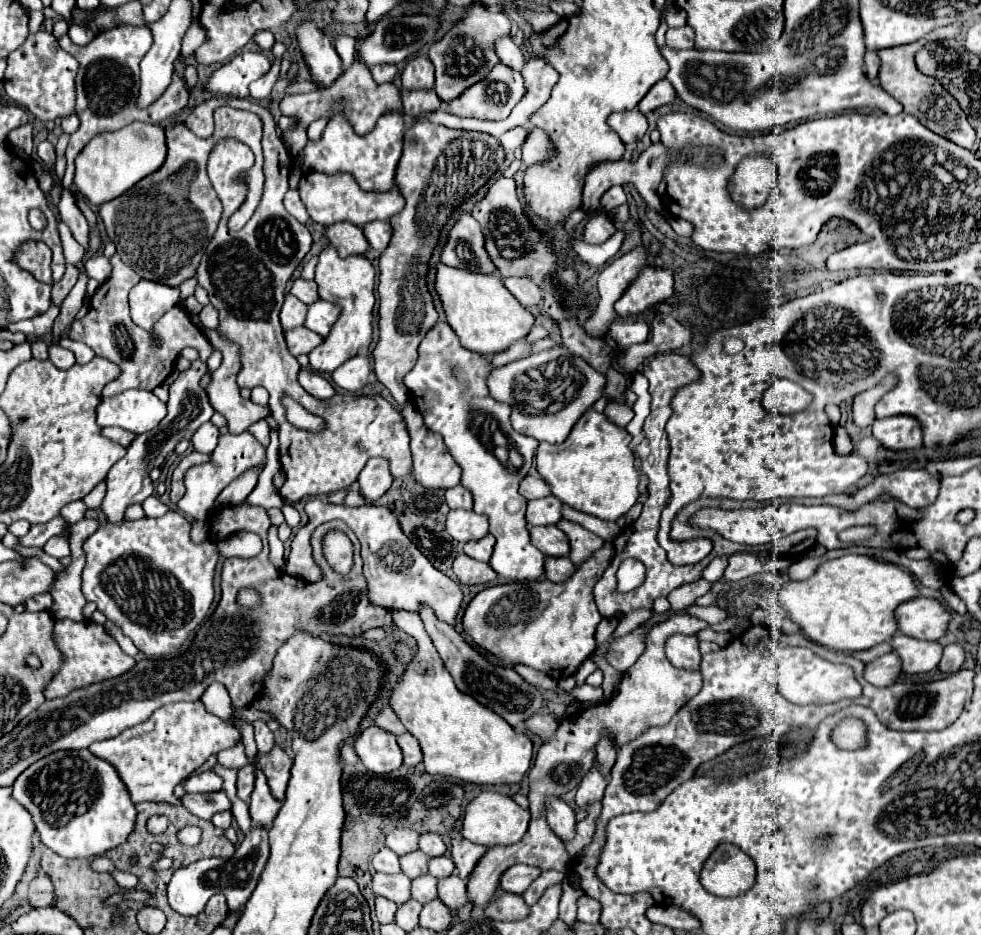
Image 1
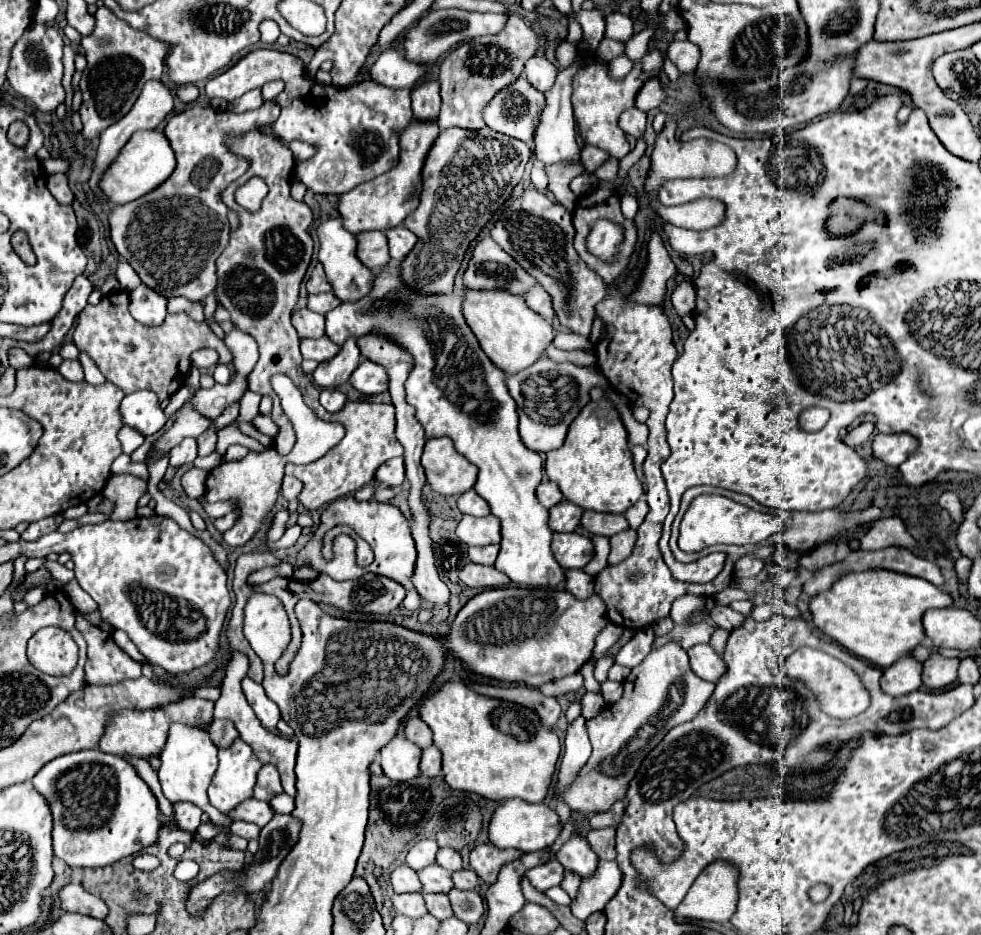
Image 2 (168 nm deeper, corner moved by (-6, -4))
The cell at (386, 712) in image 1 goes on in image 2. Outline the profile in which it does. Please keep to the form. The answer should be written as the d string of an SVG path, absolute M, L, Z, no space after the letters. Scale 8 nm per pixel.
M412 710L406 720L406 738L420 748L432 746L432 730L428 728L428 724L424 724L424 720L420 720L418 710Z

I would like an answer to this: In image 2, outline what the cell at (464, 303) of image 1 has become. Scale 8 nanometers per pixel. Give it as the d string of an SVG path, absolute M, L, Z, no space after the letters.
M468 290L462 306L464 318L476 334L486 356L508 376L532 366L544 356L544 350L554 340L554 328L540 314L532 312L522 296L514 296L502 290Z

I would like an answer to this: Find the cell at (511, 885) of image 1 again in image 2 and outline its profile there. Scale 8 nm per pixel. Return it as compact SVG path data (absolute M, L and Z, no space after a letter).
M550 860L526 870L526 878L536 890L544 892L552 886L560 886L560 880L564 880L564 866L558 860Z

